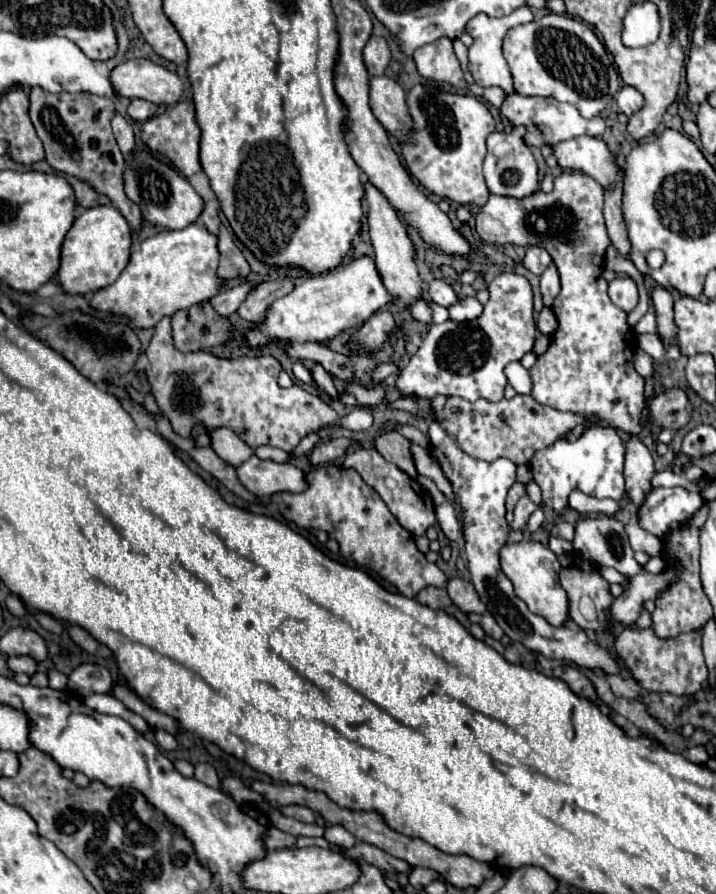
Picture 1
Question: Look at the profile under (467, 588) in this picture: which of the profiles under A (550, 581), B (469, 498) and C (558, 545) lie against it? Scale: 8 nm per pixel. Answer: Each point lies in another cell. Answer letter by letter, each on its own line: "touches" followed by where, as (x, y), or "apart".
A: apart
B: touches (478, 593)
C: apart

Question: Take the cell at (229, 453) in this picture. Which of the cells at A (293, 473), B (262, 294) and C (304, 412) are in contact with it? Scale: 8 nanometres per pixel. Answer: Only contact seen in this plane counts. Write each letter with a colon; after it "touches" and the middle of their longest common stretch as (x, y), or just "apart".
A: touches (244, 460)
B: apart
C: touches (233, 432)

